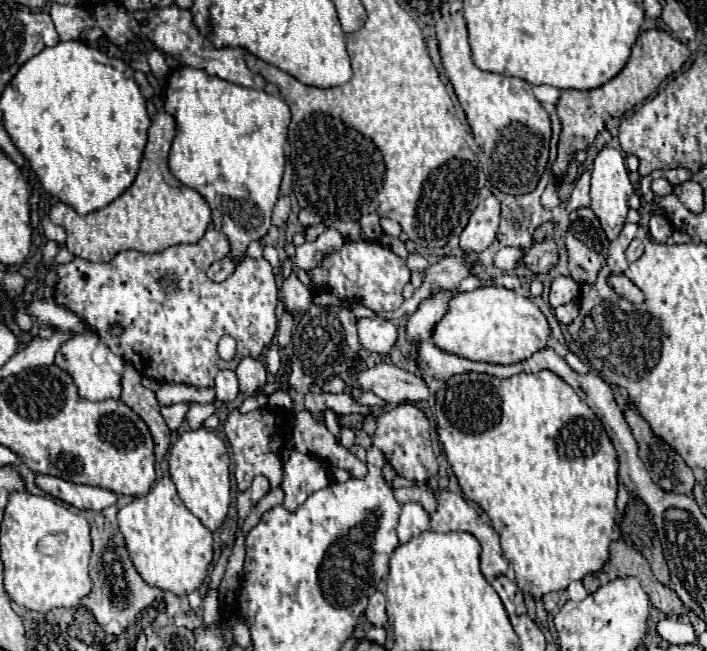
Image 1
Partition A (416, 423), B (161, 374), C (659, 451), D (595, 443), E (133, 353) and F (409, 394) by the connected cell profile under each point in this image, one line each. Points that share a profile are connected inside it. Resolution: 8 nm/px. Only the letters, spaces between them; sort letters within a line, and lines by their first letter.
A
B E
C
D
F

